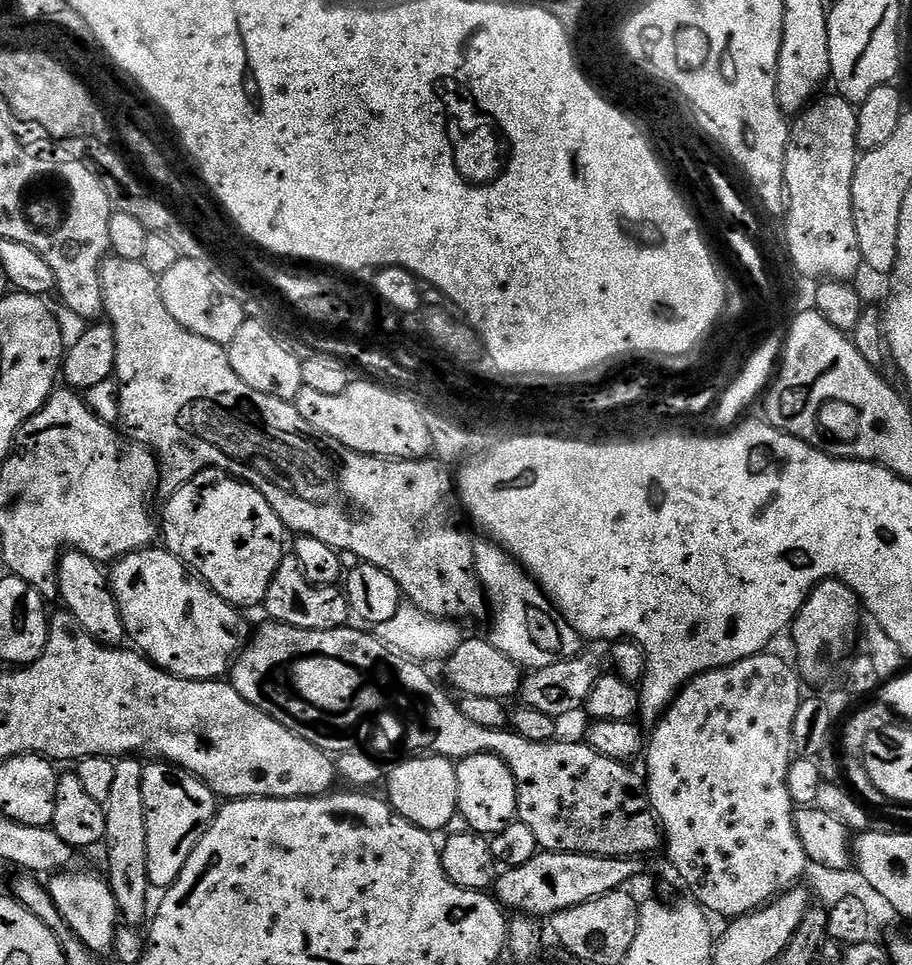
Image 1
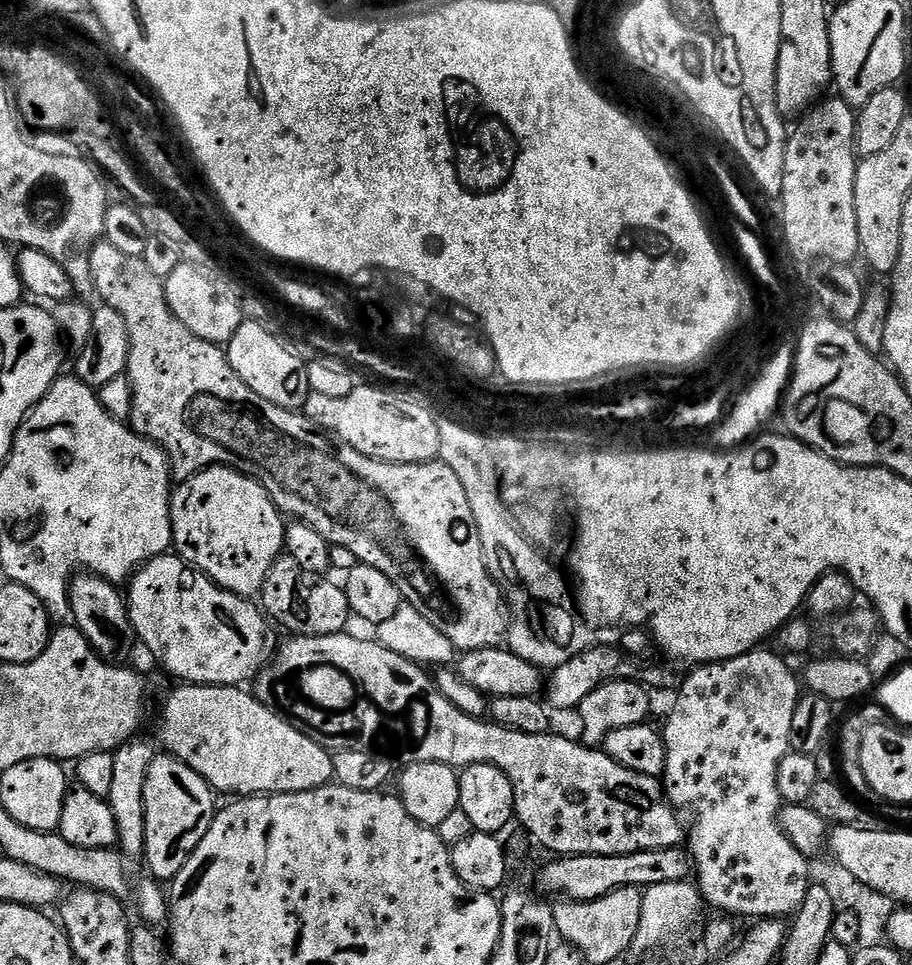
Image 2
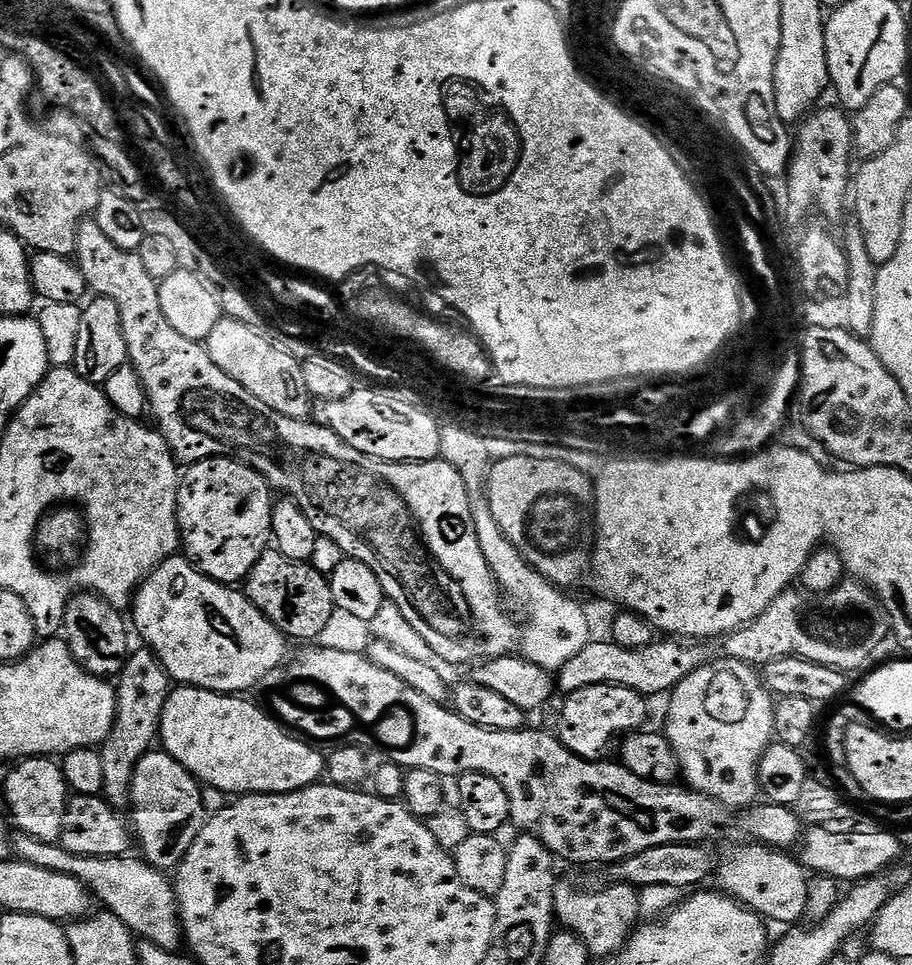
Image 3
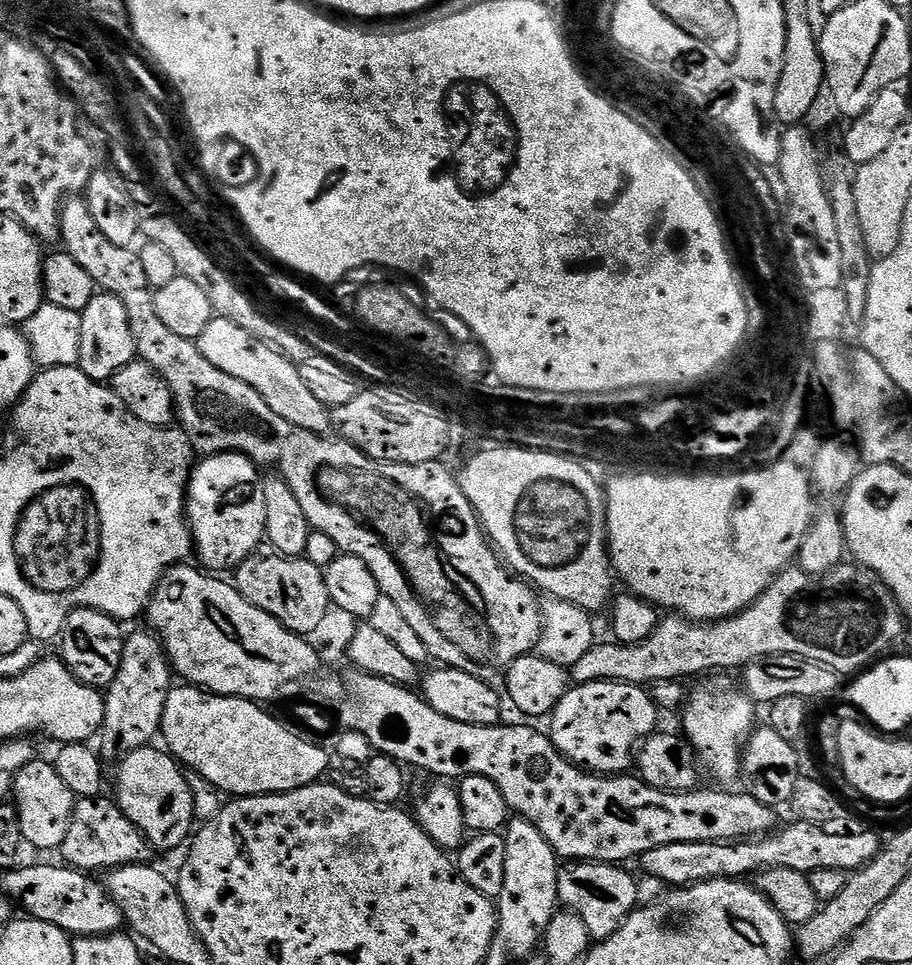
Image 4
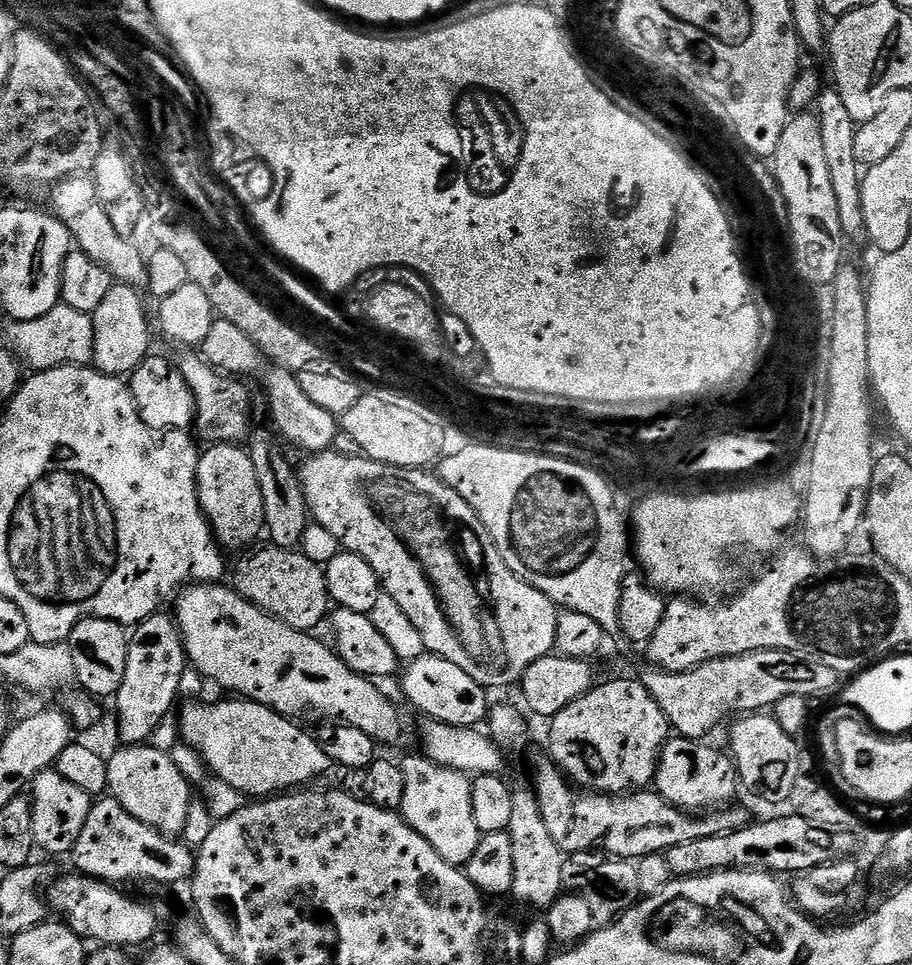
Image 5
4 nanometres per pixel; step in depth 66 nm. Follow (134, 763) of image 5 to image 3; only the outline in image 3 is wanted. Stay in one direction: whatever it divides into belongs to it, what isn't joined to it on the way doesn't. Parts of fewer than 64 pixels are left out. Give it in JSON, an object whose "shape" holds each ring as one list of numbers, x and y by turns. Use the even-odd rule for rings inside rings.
{"shape":[[153,750,136,763,132,779,131,823,134,825,135,839,137,836,144,847,143,859,153,868,179,868,190,846,194,846,206,823,204,796,200,791,200,781,189,774,174,757,168,755,167,751]]}

